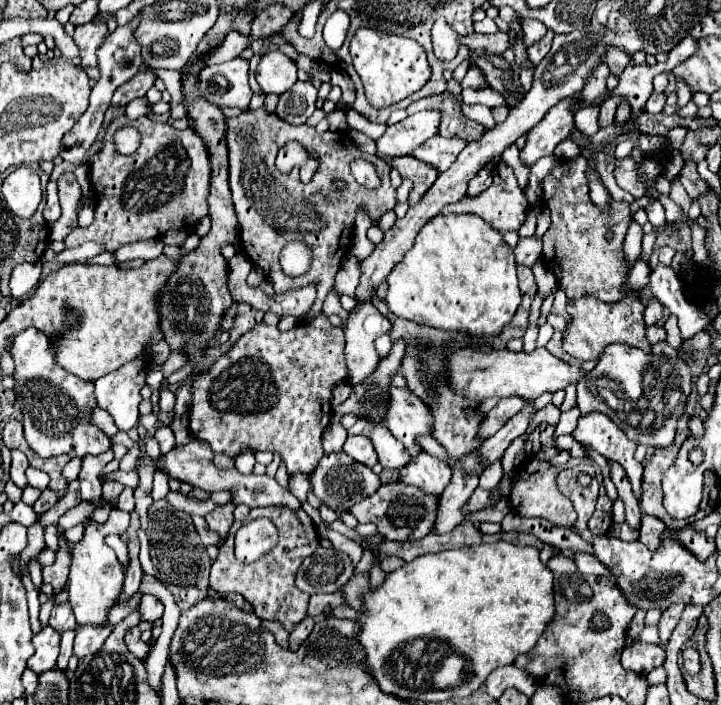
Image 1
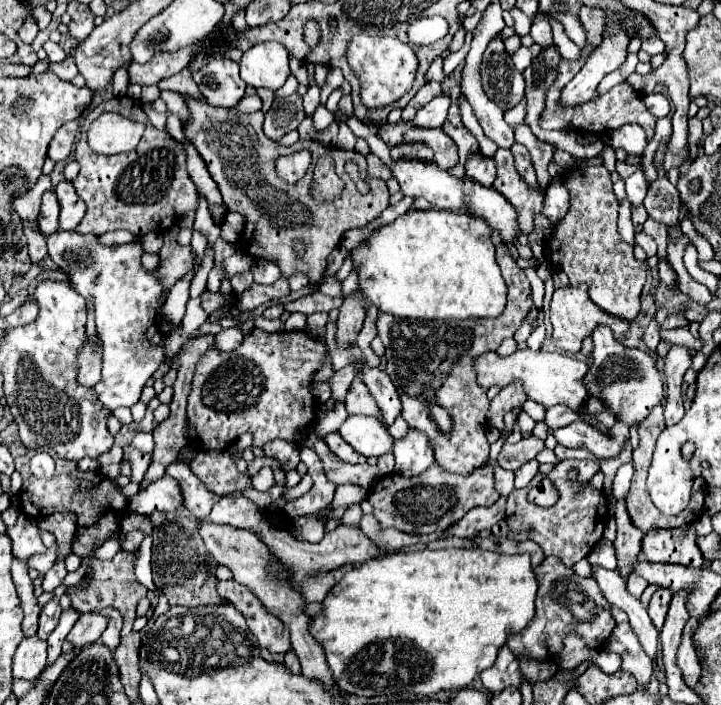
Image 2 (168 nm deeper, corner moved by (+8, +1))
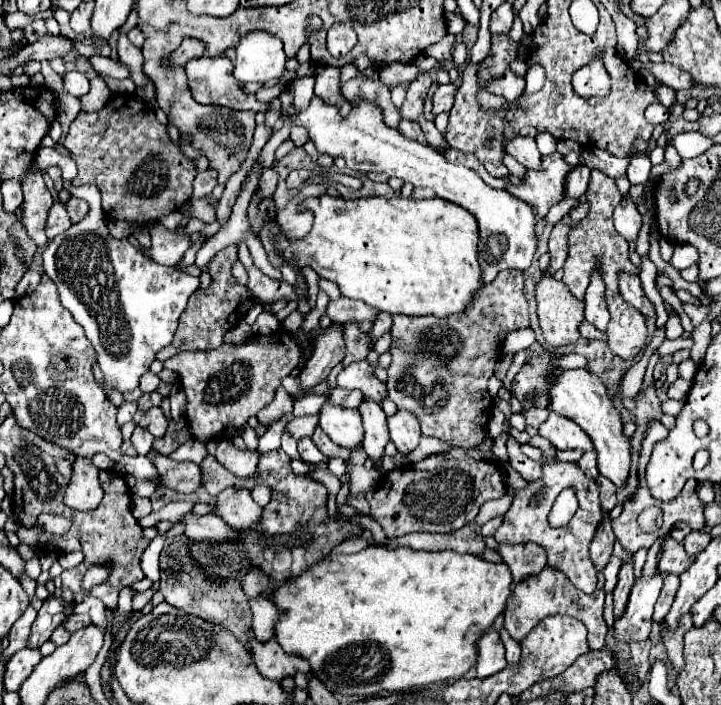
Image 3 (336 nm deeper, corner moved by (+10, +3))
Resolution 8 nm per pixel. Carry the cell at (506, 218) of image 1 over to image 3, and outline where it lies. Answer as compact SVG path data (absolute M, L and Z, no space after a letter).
M558 152L544 156L542 164L544 170L528 170L522 186L508 186L508 192L530 204L538 218L544 218L554 204L566 198L566 176L572 170Z

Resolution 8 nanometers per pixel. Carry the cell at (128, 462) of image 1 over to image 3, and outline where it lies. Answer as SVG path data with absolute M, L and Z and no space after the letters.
M76 457L72 464L70 484L64 494L64 504L76 512L94 510L104 496L99 473L100 470L89 458Z

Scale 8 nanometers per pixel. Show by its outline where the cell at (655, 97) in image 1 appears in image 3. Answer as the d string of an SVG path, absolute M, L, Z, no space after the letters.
M654 104L646 110L646 120L656 126L656 124L664 124L668 120L668 110L662 104Z

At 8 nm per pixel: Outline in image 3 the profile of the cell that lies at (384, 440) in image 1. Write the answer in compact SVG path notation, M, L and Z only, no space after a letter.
M324 404L320 408L320 424L318 426L330 436L332 442L336 442L344 448L354 448L364 438L360 412L354 408Z

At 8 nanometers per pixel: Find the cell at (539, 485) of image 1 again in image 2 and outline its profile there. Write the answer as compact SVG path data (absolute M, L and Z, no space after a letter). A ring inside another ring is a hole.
M562 460L562 462L558 462L556 468L550 472L550 480L556 486L556 490L560 492L560 500L550 508L542 508L538 504L528 502L528 492L538 482L538 478L534 478L528 486L524 486L520 490L514 490L508 496L508 504L506 504L506 522L510 526L508 538L518 540L518 542L526 540L526 538L534 540L544 550L546 556L560 558L568 568L574 562L586 558L590 554L590 550L594 548L594 544L602 538L602 532L608 522L608 498L602 490L594 490L590 486L590 478L594 476L596 470L600 470L600 466L594 464L592 460ZM570 468L578 470L576 484L568 480Z

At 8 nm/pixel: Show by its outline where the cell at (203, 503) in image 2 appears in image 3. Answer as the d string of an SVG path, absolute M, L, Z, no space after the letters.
M156 456L152 460L152 464L156 466L158 476L164 482L164 486L168 486L176 492L190 494L200 486L200 466L198 464L176 462L166 456Z

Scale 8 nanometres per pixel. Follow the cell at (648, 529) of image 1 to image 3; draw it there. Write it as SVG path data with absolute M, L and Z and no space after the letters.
M672 536L666 538L664 546L662 546L662 554L660 554L660 572L668 572L668 574L682 574L690 568L694 556L688 556L684 552L684 546L680 542L676 542Z

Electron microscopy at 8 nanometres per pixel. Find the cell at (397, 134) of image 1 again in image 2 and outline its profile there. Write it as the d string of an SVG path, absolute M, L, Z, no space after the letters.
M442 94L434 98L432 102L428 102L422 110L418 110L412 124L422 126L422 128L440 128L448 116L448 108L450 108L450 98Z

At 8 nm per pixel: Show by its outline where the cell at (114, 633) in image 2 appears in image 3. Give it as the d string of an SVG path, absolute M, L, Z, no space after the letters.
M86 596L80 604L74 606L74 612L80 612L80 614L86 612L86 614L90 614L92 624L106 628L106 606L102 600L98 600L94 596Z

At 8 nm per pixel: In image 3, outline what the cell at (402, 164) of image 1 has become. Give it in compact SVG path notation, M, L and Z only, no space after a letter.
M400 120L398 130L400 130L406 138L412 138L412 140L418 140L418 142L426 144L426 138L424 138L424 132L422 132L420 124L416 124L414 120Z

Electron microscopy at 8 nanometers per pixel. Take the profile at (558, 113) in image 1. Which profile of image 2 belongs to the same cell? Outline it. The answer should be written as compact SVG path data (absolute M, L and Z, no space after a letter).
M610 22L610 28L606 30L598 50L590 54L582 70L562 88L560 106L576 106L596 98L596 86L600 80L626 60L628 42L628 34L616 22Z

